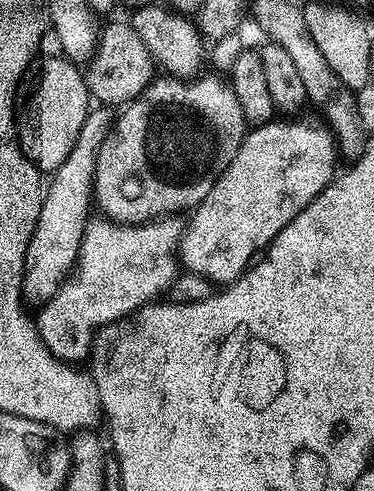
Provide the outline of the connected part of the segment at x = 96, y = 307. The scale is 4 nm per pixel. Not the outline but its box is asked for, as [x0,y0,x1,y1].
[36,216,184,364]

